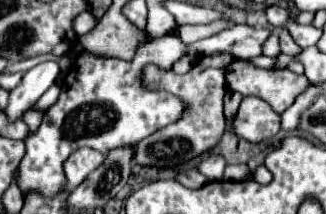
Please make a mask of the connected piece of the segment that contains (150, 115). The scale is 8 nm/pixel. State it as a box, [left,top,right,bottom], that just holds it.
[18,24,268,196]

